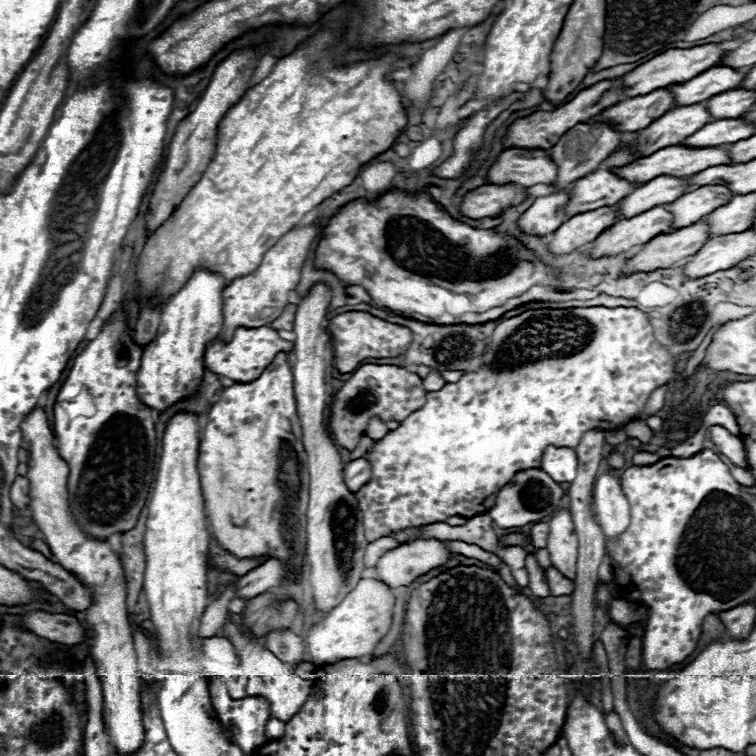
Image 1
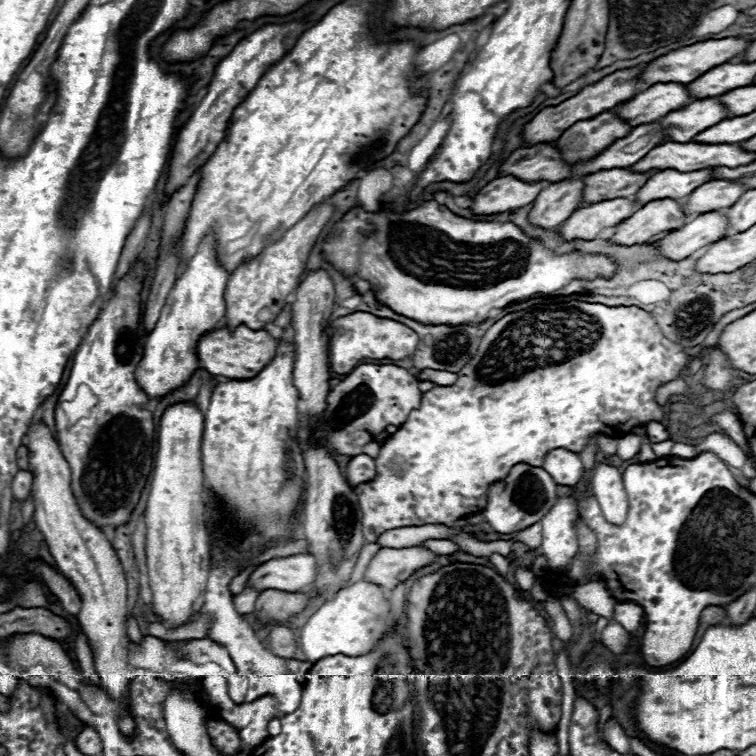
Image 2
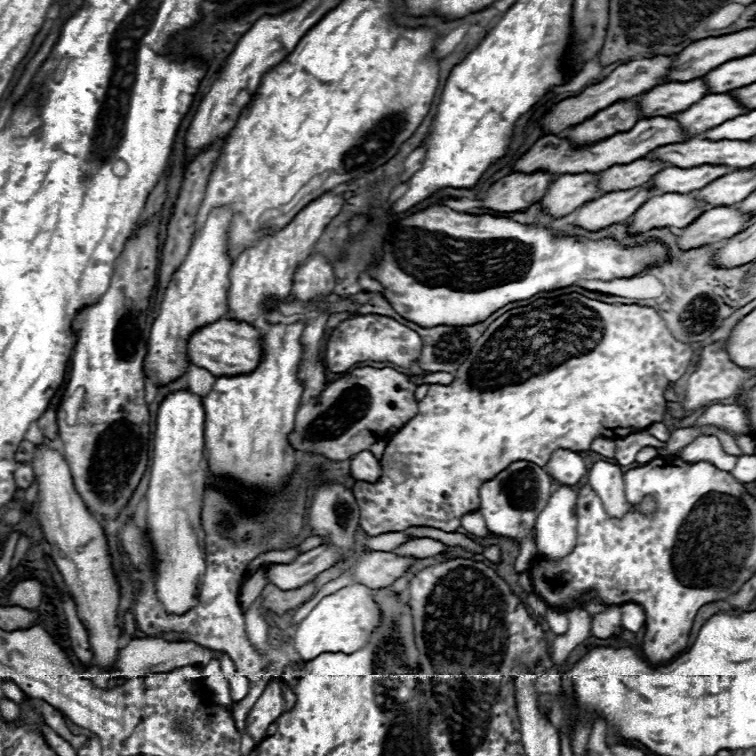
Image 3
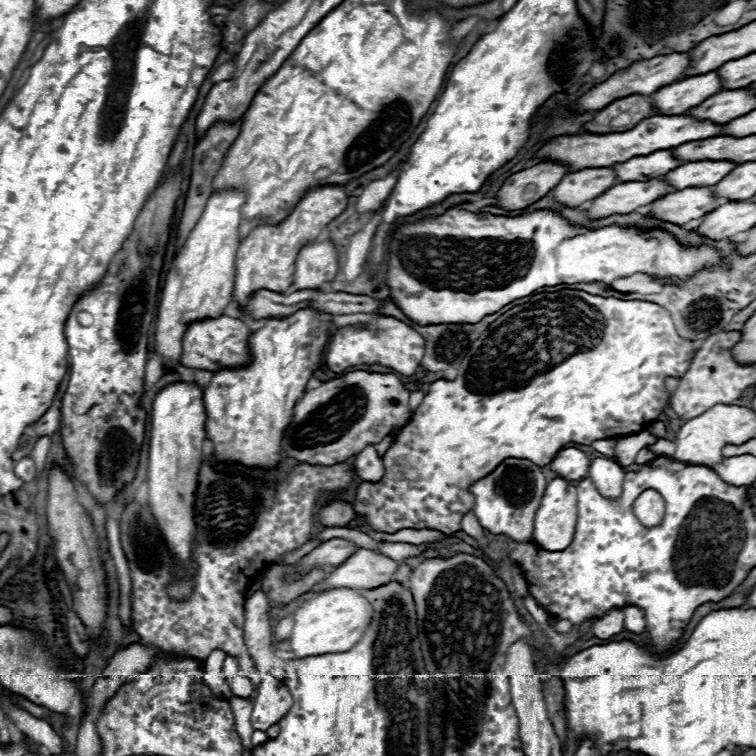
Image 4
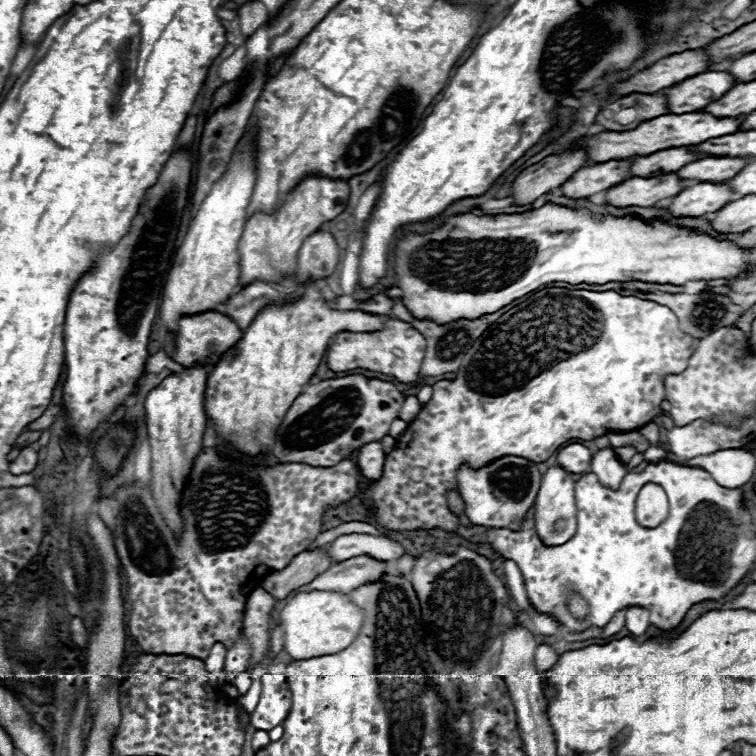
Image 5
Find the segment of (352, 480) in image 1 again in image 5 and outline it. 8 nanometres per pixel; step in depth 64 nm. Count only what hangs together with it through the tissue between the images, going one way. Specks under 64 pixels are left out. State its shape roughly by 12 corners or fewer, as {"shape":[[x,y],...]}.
{"shape":[[380,442],[360,448],[360,474],[378,480],[384,466]]}

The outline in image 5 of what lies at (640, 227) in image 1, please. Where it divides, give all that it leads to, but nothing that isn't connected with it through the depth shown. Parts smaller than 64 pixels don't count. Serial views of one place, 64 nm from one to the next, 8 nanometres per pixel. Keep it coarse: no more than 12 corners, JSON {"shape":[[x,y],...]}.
{"shape":[[694,184],[664,208],[670,216],[702,216],[736,196],[726,184]]}

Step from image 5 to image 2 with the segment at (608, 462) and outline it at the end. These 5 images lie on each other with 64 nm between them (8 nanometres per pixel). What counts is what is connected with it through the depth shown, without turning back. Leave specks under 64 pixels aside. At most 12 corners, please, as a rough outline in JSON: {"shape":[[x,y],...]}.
{"shape":[[596,466],[590,492],[606,522],[624,524],[628,496],[614,466]]}

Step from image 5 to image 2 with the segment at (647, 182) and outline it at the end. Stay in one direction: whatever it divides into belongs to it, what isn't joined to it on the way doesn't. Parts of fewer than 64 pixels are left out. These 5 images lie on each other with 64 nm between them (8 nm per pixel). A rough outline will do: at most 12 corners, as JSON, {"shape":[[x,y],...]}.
{"shape":[[630,198],[576,210],[560,228],[564,242],[594,240],[636,210]]}

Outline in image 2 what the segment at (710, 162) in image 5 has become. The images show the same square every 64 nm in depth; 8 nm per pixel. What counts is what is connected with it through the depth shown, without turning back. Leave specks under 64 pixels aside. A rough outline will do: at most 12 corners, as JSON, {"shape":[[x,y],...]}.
{"shape":[[710,168],[664,170],[634,194],[642,208],[652,200],[680,200],[710,180]]}

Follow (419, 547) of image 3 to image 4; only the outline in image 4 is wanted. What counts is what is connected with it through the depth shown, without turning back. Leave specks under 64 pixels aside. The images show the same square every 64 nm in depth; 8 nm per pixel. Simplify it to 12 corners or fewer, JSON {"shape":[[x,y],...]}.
{"shape":[[382,544],[376,552],[392,560],[416,554],[414,544]]}

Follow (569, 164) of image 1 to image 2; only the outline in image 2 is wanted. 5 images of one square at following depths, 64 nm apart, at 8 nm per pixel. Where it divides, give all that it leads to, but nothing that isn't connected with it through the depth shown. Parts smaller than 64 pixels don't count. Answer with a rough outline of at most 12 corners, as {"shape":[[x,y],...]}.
{"shape":[[606,110],[560,138],[566,164],[598,156],[630,126]]}

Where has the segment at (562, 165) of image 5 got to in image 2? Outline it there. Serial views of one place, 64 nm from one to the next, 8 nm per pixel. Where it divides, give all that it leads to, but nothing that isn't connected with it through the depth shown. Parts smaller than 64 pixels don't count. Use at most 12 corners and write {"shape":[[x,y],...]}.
{"shape":[[496,178],[472,198],[478,216],[522,208],[536,200],[540,182]]}

